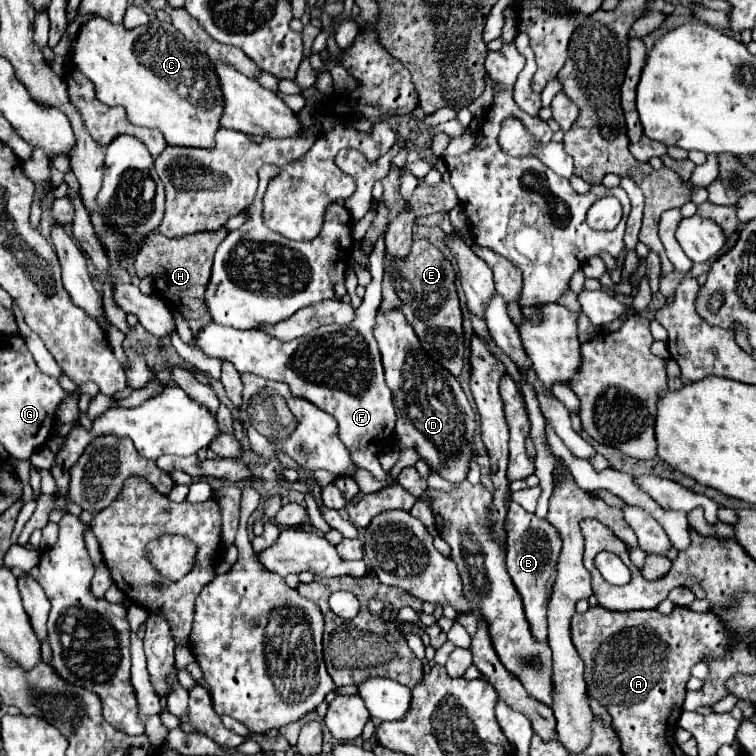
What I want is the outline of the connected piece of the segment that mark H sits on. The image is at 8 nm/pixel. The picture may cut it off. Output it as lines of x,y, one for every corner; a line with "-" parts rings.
220,227
214,232
192,234
190,239
166,239
160,233
152,233
142,245
142,251
136,255
136,261
134,261
134,273
140,279
152,275
156,295
162,297
186,319
194,337
204,325
212,321
206,301
204,301
204,291
212,273
214,251
226,235
228,235
226,227

